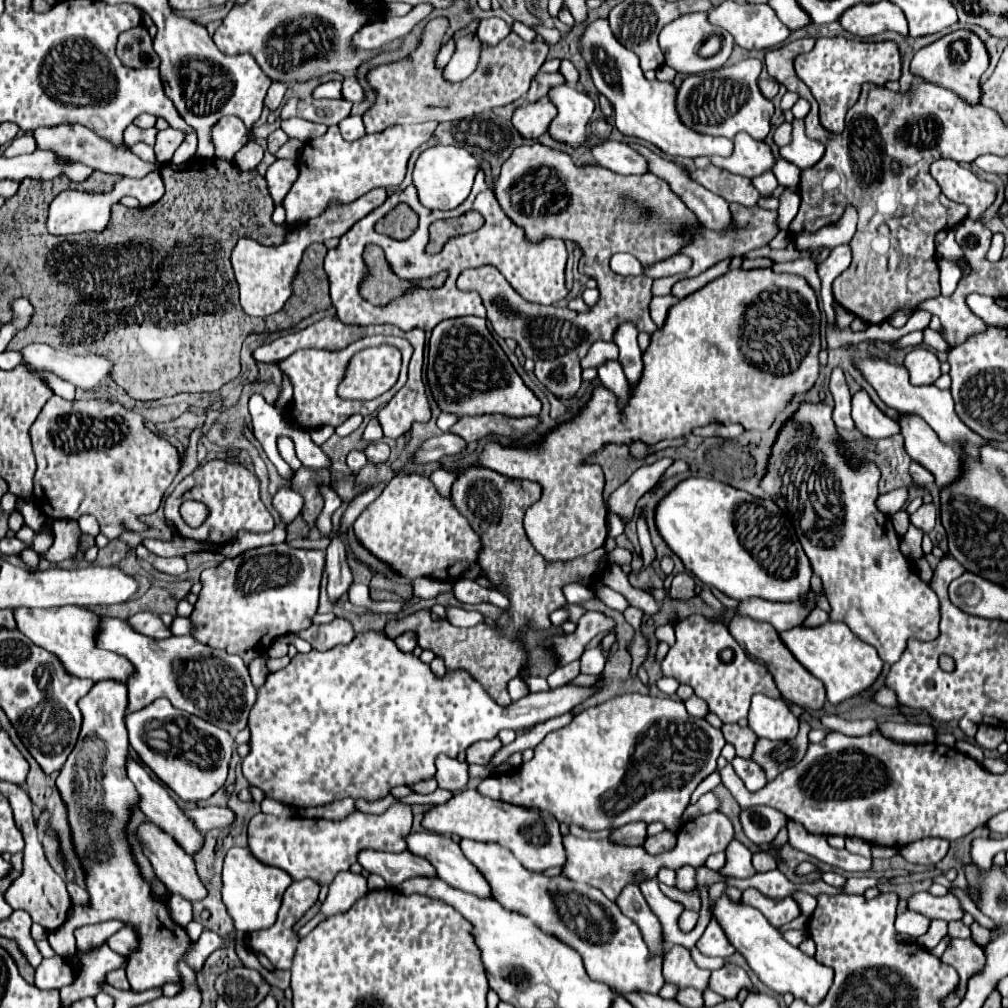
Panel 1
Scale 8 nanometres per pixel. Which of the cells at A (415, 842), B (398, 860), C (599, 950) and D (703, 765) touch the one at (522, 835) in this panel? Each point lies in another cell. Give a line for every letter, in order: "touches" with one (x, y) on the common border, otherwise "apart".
A: touches (437, 832)
B: apart
C: touches (508, 850)
D: touches (517, 804)

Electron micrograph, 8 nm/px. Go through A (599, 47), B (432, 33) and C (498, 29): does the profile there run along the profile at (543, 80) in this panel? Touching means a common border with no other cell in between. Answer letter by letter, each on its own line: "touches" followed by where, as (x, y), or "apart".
A: apart
B: touches (530, 83)
C: apart

